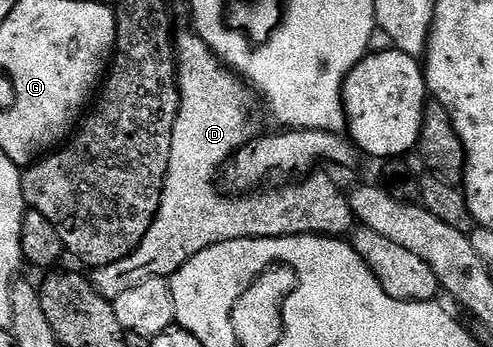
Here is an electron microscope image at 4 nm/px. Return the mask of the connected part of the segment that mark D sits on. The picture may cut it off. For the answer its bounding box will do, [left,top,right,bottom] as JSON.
[91,30,354,301]

